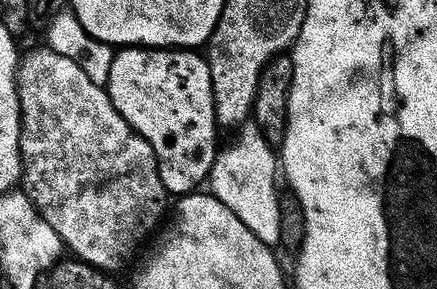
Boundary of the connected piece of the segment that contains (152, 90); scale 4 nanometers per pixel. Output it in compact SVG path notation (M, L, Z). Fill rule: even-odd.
M180 50L180 58L186 60L186 66L178 68L180 72L192 72L186 76L156 76L156 86L130 86L130 88L106 88L108 97L120 116L131 126L133 132L144 137L156 152L156 161L160 163L160 177L164 188L173 197L183 198L195 193L200 183L204 184L212 173L218 146L216 146L216 99L214 98L214 82L210 74L207 59L196 50ZM156 104L160 104L160 112L164 117L156 128Z

